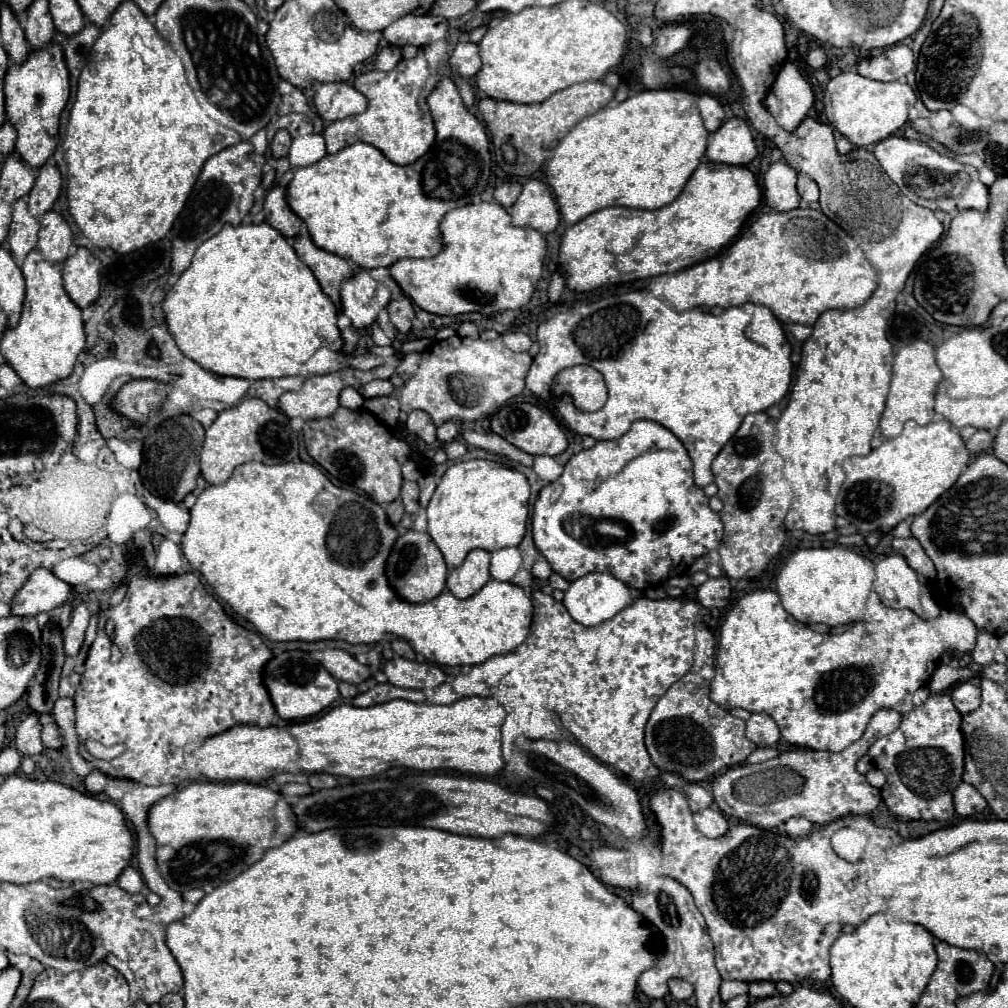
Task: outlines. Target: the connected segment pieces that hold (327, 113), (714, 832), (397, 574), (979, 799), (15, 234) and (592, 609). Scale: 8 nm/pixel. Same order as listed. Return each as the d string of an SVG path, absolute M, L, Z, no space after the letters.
M347 82L321 84L313 96L313 102L319 116L327 122L357 116L367 108L367 98Z
M705 808L701 812L693 814L693 820L697 824L697 828L707 836L707 838L719 838L729 830L729 824L725 820L725 816L715 810L715 808Z
M407 530L403 532L385 564L385 574L389 578L389 584L395 588L397 596L409 602L429 602L435 596L439 596L445 590L445 578L447 578L447 566L443 560L441 550L435 546L433 538L425 532Z
M961 782L955 788L955 792L953 792L953 806L955 806L959 816L967 818L967 816L973 816L975 812L985 810L987 802L985 802L985 798L971 784Z
M25 200L13 204L13 222L7 236L7 248L15 256L17 264L25 260L25 256L37 246L37 232L39 232L39 220L29 214Z
M591 572L591 574L585 574L583 578L577 578L575 582L571 582L571 586L565 590L563 604L575 622L579 622L583 626L597 626L597 624L613 618L619 610L623 610L627 604L631 604L639 596L641 596L641 590L625 586L615 576L603 574L603 572Z

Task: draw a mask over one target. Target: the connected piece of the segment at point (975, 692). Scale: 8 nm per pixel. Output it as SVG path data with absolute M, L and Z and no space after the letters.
M961 682L955 686L951 698L953 698L955 708L961 714L969 714L969 712L977 710L981 704L981 688L975 686L973 682Z

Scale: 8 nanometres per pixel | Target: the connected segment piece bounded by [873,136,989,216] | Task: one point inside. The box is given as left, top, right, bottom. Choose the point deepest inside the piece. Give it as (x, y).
(925, 176)

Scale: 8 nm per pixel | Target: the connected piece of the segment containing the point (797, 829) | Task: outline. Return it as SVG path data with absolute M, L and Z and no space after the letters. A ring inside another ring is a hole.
M793 816L793 818L789 818L785 824L783 824L783 828L785 828L785 832L789 834L789 836L805 836L805 834L809 834L809 830L813 828L813 824L807 820L807 818L803 818L803 816Z

